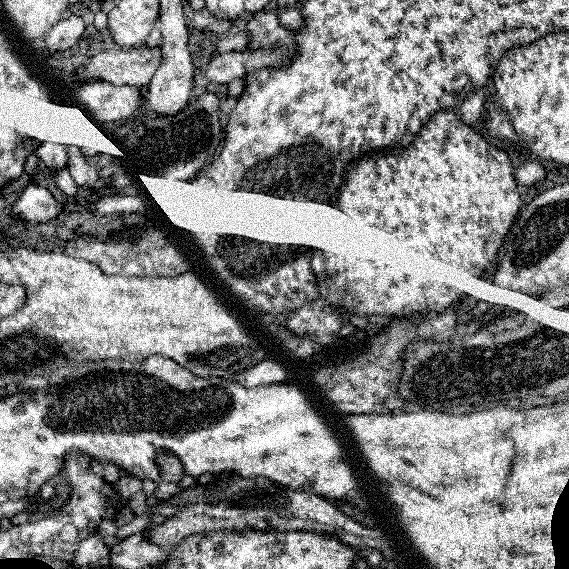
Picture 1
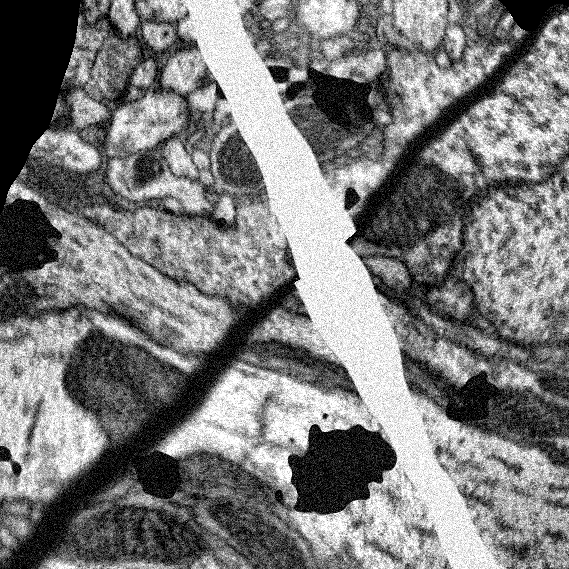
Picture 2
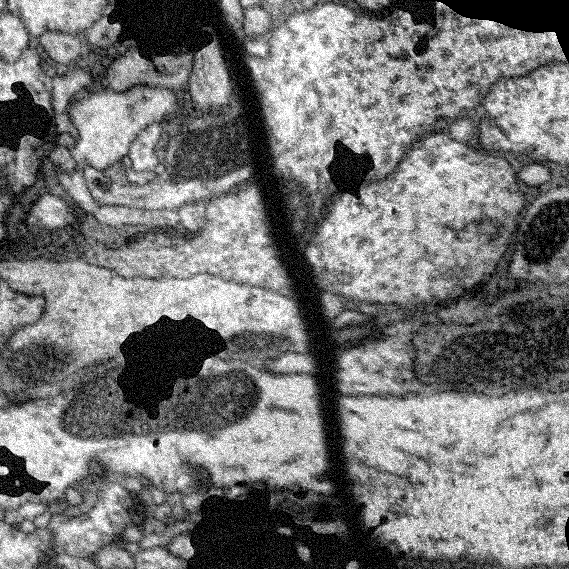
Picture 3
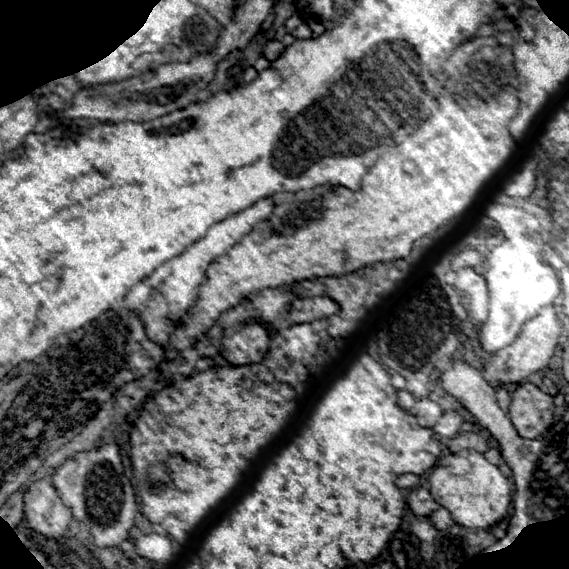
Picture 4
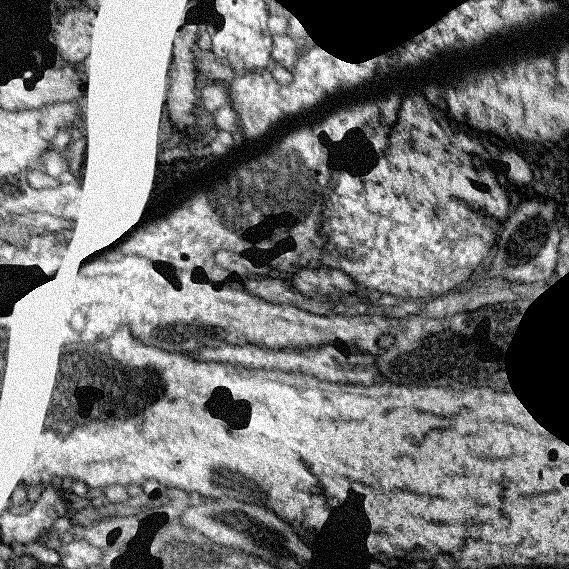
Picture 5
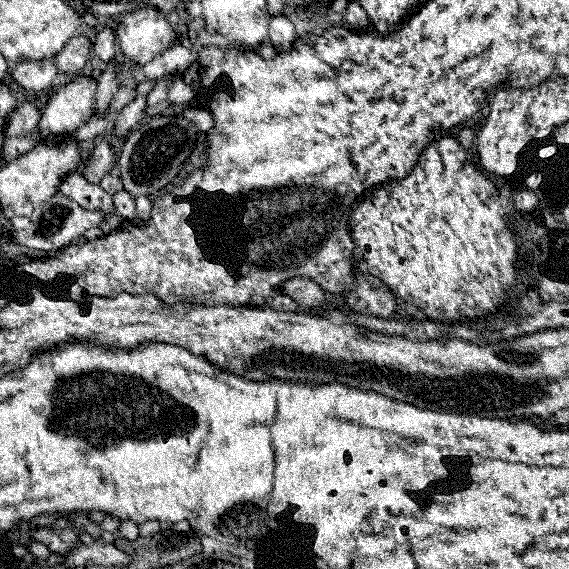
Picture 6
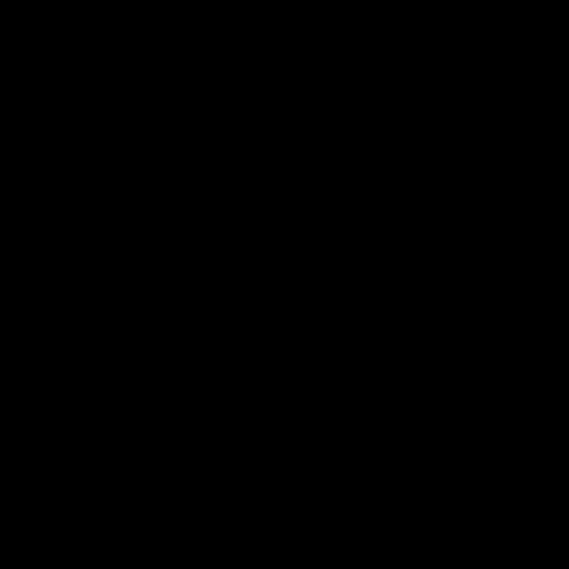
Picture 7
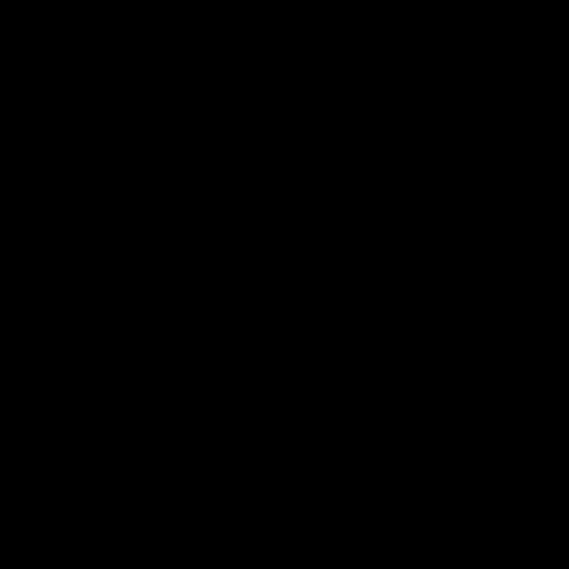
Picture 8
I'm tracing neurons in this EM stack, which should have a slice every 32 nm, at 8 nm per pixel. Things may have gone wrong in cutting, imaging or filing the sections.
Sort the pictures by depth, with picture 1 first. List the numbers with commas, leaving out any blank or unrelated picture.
1, 3, 4, 5, 2, 6

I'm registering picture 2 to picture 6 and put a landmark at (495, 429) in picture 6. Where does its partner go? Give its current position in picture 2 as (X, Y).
(508, 450)

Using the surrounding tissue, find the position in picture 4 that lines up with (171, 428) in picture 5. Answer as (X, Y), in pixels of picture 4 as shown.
(252, 133)

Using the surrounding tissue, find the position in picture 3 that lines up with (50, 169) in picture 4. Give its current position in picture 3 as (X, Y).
(402, 531)

